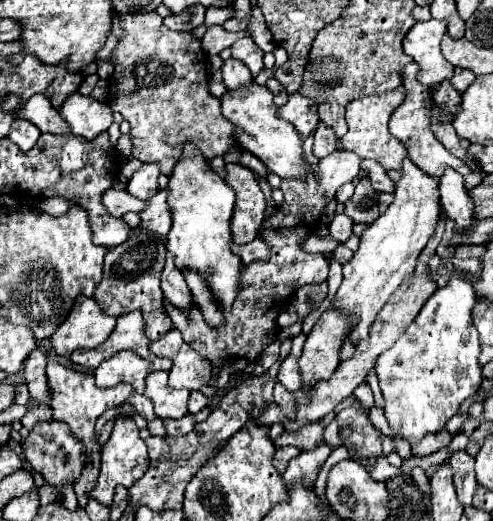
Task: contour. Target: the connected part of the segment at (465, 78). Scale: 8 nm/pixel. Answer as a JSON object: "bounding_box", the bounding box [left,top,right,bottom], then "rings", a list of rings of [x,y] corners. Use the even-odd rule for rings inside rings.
{"bounding_box":[451,67,475,93],"rings":[[[455,67],[455,75],[451,77],[451,81],[453,81],[453,87],[455,87],[459,93],[463,93],[463,91],[475,81],[475,73],[469,71],[469,69]]]}

